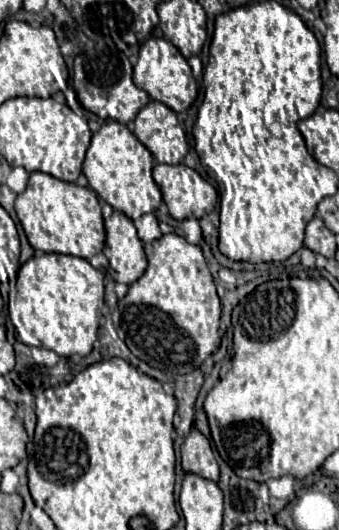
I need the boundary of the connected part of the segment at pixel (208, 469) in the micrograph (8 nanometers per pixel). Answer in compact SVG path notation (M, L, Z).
M192 430L182 444L182 470L206 480L218 480L218 462L212 454L210 442L196 430Z

